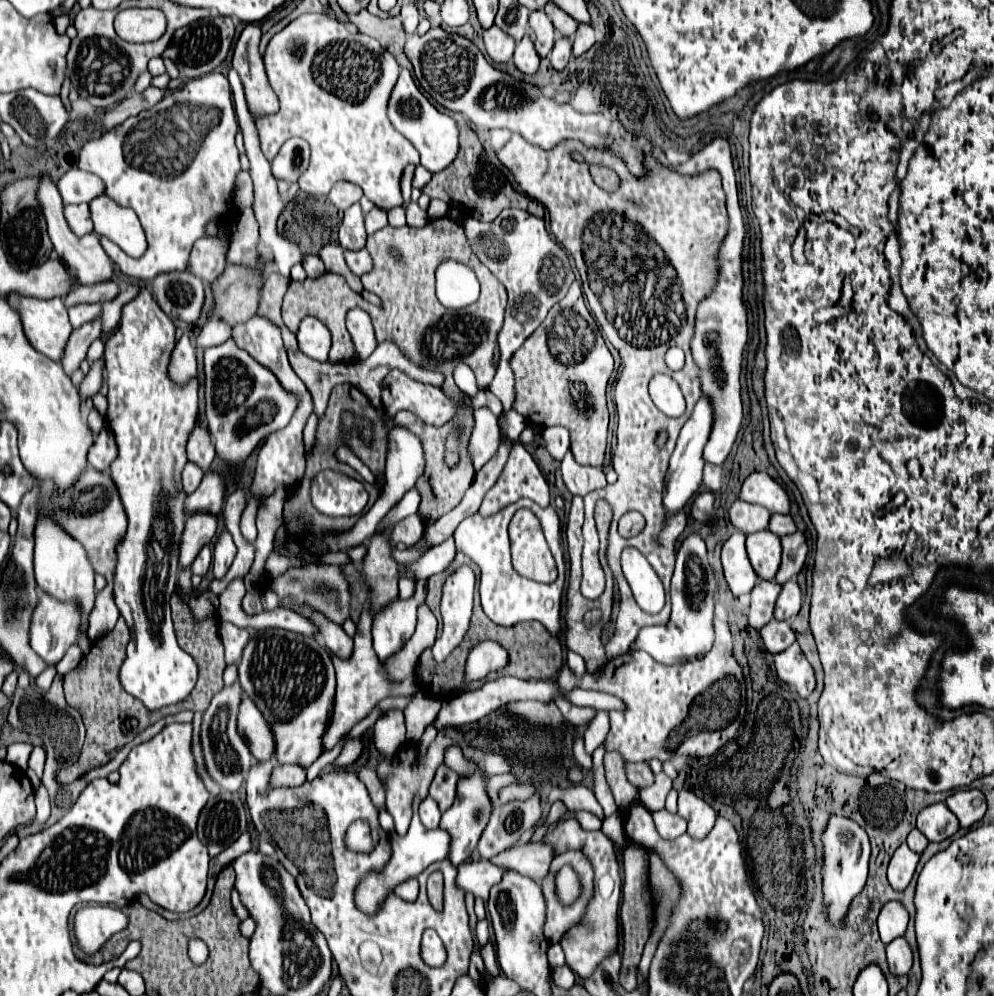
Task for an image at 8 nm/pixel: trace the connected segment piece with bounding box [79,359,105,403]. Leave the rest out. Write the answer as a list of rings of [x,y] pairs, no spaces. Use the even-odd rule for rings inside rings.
[[[103,359],[95,361],[95,363],[91,365],[89,373],[85,375],[85,379],[83,379],[81,387],[79,387],[79,393],[81,393],[81,401],[83,401],[83,403],[85,403],[91,395],[99,393],[99,389],[103,387],[103,363],[105,363]]]

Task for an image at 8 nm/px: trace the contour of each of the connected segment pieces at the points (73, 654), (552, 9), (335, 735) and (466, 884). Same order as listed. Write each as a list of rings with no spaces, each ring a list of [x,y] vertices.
[[[78,645],[70,646],[61,661],[56,665],[57,673],[64,675],[73,670],[80,663],[82,656],[83,654]]]
[[[549,3],[549,5],[545,5],[545,13],[547,13],[547,17],[551,19],[551,23],[555,25],[555,29],[557,29],[557,33],[561,37],[569,37],[571,39],[575,35],[577,21],[571,19],[567,13],[563,13],[559,7],[555,7],[553,3]]]
[[[363,609],[361,619],[357,623],[357,633],[353,637],[355,645],[353,645],[353,653],[349,659],[339,659],[333,651],[327,651],[335,663],[335,671],[337,671],[337,693],[335,693],[335,701],[333,701],[333,711],[331,711],[331,719],[329,719],[329,727],[323,733],[323,753],[333,749],[339,739],[351,731],[351,727],[355,723],[359,723],[363,717],[367,717],[371,713],[371,709],[385,697],[397,697],[397,695],[413,695],[419,687],[417,679],[413,677],[413,687],[409,683],[409,679],[401,681],[401,683],[389,683],[383,675],[383,669],[379,665],[379,659],[373,651],[373,643],[371,643],[371,625],[373,625],[373,617],[369,613],[369,609]]]
[[[487,859],[467,861],[463,863],[463,869],[457,869],[457,887],[481,897],[486,902],[491,885],[499,883],[501,877],[503,877],[503,869],[489,863]]]

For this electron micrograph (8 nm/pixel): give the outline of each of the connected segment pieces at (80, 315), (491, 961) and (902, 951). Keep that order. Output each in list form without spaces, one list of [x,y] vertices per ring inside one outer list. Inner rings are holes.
[[[75,305],[69,309],[69,319],[71,319],[71,327],[79,329],[85,323],[91,323],[95,319],[101,317],[101,305]]]
[[[488,942],[482,949],[482,958],[485,959],[485,967],[489,971],[491,977],[497,977],[499,971],[497,971],[497,953],[494,945]]]
[[[897,937],[897,939],[893,939],[887,945],[887,955],[889,955],[887,963],[889,963],[891,975],[901,977],[901,975],[909,973],[911,961],[913,961],[913,953],[911,953],[911,947],[907,945],[907,941],[903,937]]]

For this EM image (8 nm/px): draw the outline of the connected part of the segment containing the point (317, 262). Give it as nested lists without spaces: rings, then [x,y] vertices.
[[[303,255],[303,263],[301,265],[307,271],[307,277],[311,277],[311,279],[315,279],[315,277],[325,273],[325,265],[323,265],[321,257],[317,257],[317,255]]]

